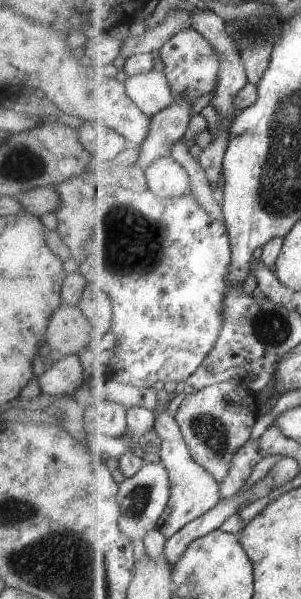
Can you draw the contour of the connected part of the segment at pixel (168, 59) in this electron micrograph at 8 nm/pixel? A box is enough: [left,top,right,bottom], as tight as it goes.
[159,28,224,102]

